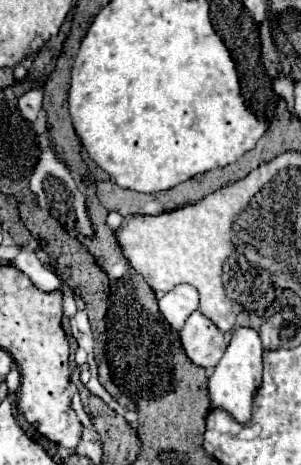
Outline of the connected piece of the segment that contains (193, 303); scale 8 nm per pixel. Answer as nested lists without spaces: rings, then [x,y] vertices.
[[[180,284],[158,300],[160,312],[174,330],[182,330],[186,318],[198,310],[198,292],[194,286]]]

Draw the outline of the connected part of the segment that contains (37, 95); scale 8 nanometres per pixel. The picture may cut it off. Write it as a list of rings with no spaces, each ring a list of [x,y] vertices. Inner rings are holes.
[[[28,90],[18,98],[18,108],[22,116],[30,122],[34,122],[42,110],[42,92],[40,90]]]

